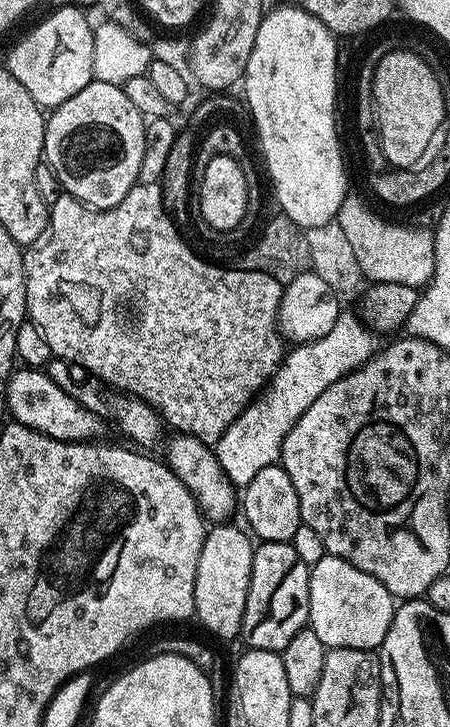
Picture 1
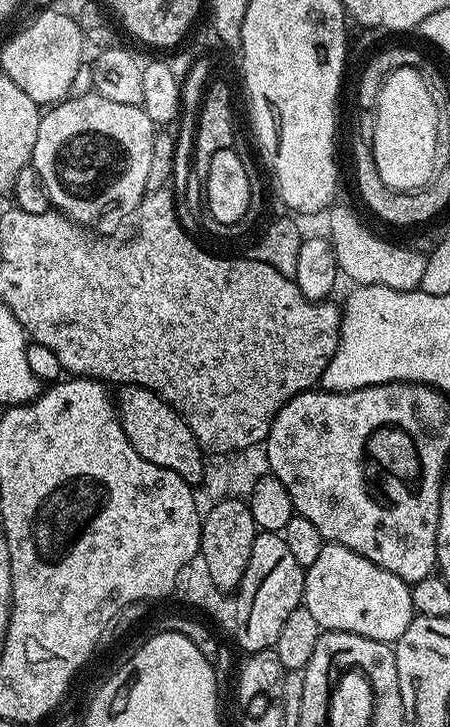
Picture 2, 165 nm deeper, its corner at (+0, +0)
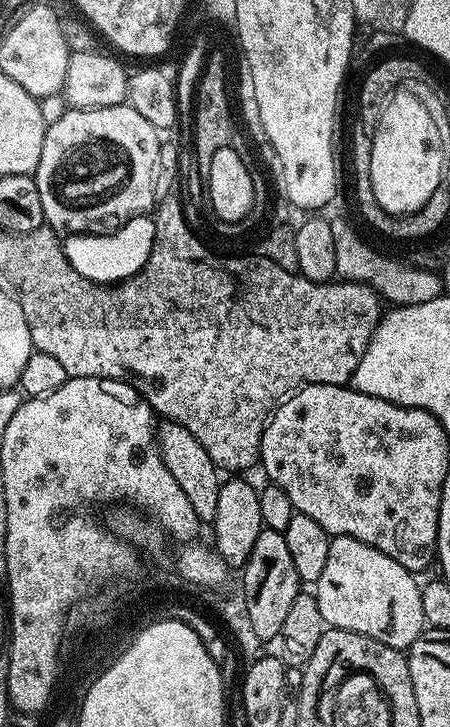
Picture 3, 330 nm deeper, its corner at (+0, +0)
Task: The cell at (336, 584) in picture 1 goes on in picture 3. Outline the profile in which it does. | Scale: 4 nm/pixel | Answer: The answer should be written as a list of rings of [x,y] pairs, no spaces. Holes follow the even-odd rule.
[[[334,536],[322,578],[314,585],[314,595],[325,625],[366,634],[391,648],[407,650],[426,631],[421,585],[416,580],[413,573],[382,554],[382,550],[353,536]]]

